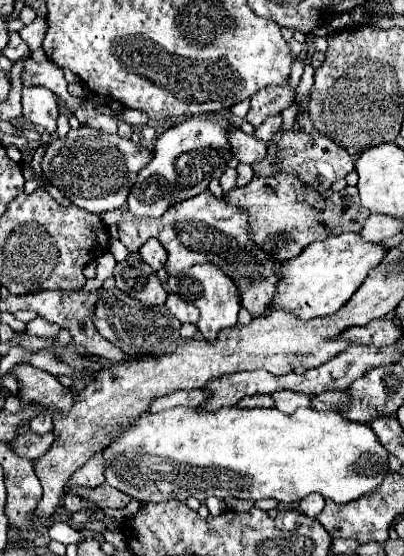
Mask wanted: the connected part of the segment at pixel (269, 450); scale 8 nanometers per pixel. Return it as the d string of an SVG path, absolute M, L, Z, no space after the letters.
M176 406L170 410L162 410L156 414L144 412L136 418L136 422L130 422L112 442L110 446L104 450L104 476L106 482L140 500L140 502L166 502L166 500L186 500L190 496L198 498L200 502L204 502L208 496L216 496L216 498L242 498L242 500L262 500L262 498L276 498L278 502L284 504L292 504L298 502L302 498L306 498L310 492L318 492L324 498L332 498L338 504L346 504L350 500L356 500L364 494L370 494L370 490L374 490L376 486L380 486L384 474L388 474L388 450L380 444L380 440L376 438L376 434L372 432L372 428L368 424L354 424L346 418L342 418L338 412L318 412L314 408L298 408L292 416L282 414L278 408L220 408L216 412L206 412L202 408L186 408L186 406Z

